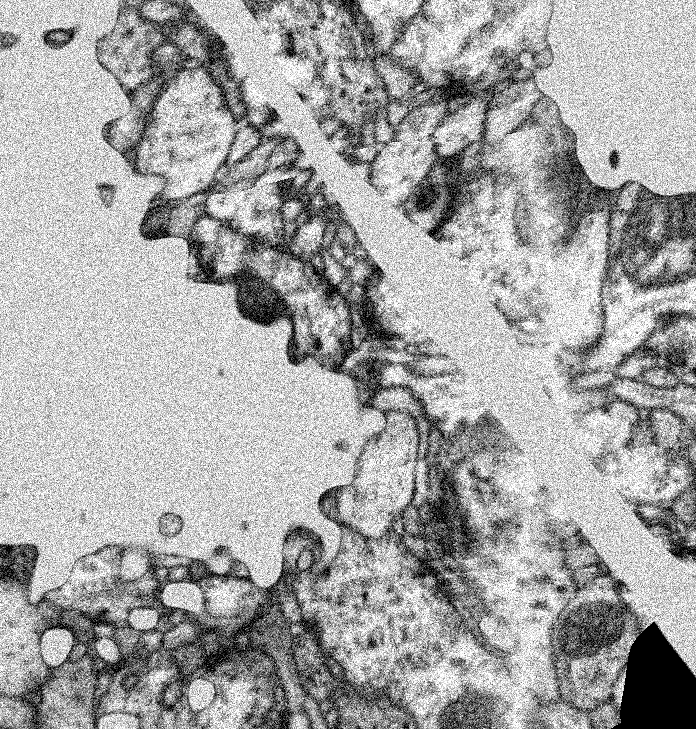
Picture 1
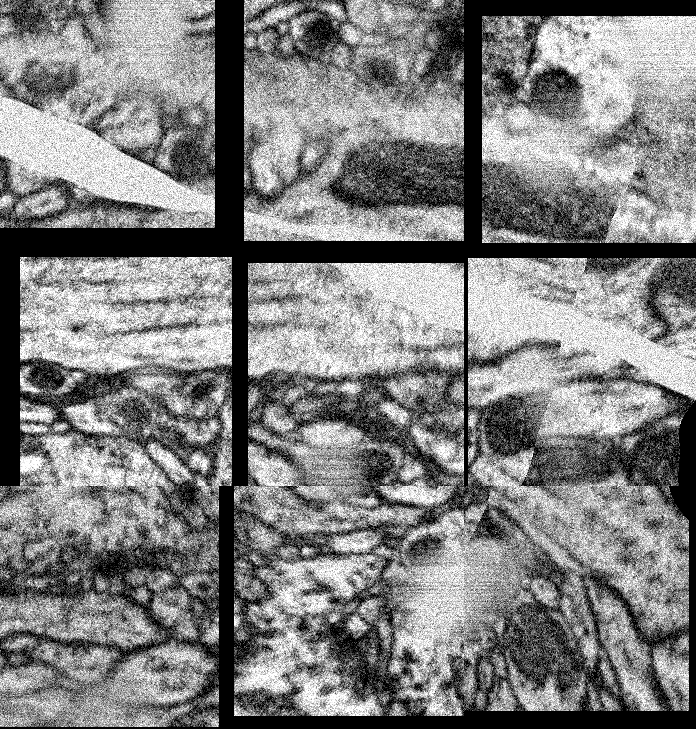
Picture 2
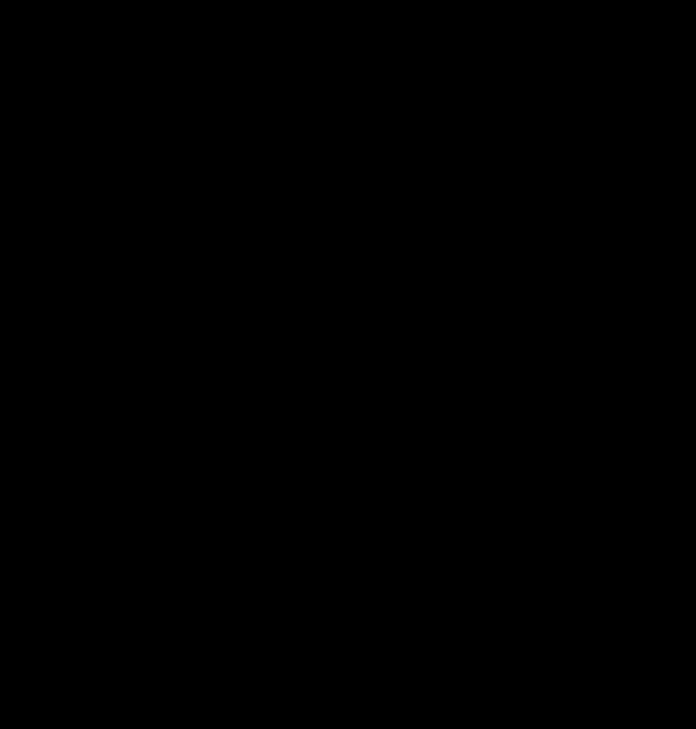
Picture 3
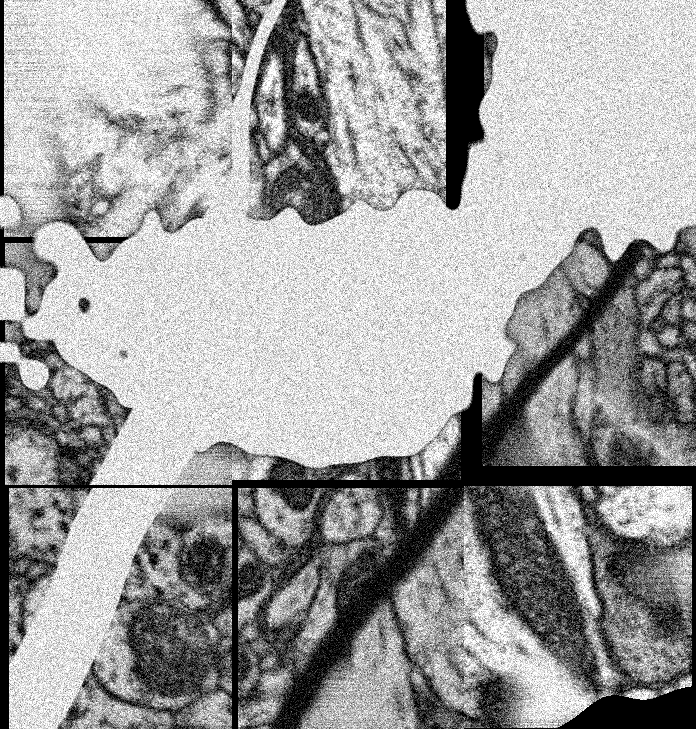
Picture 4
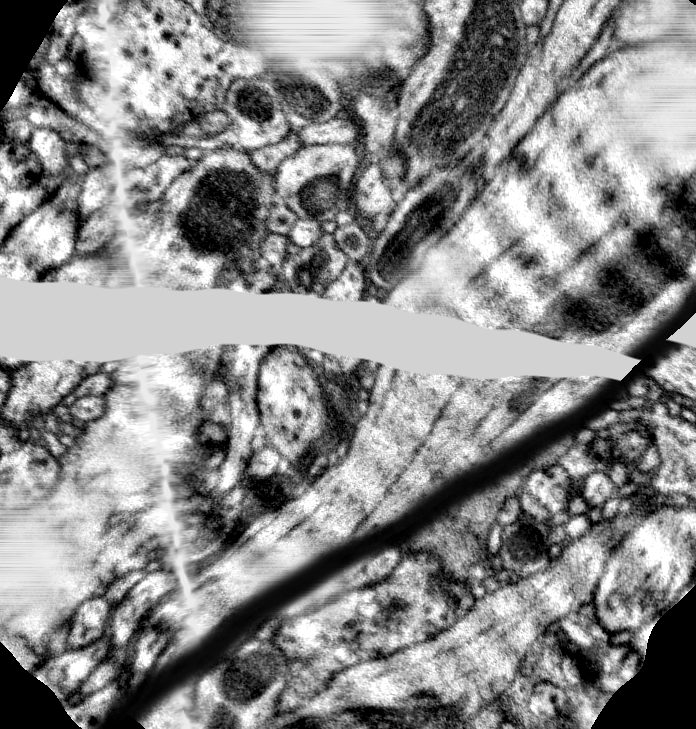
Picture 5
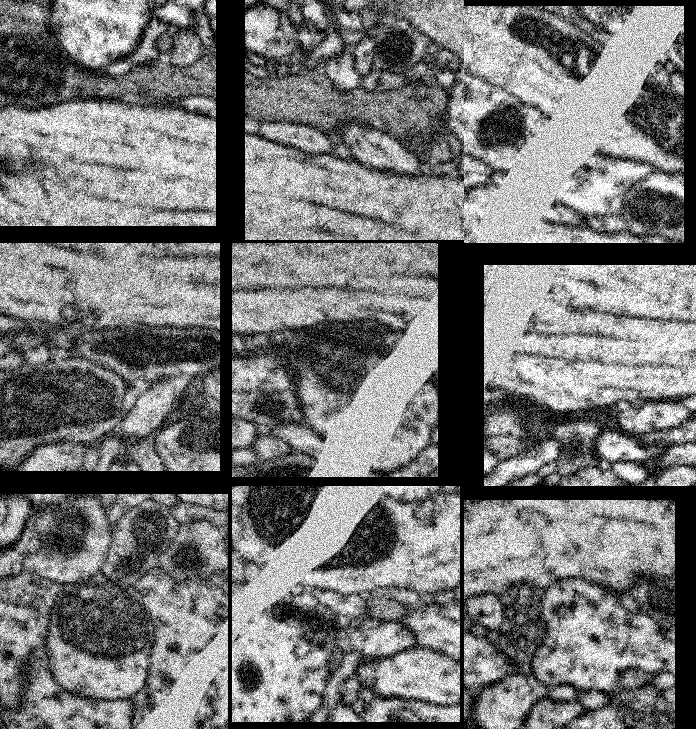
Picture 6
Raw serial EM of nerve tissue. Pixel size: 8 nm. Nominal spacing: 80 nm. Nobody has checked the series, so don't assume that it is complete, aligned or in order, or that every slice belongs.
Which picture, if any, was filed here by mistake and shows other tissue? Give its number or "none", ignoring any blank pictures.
1

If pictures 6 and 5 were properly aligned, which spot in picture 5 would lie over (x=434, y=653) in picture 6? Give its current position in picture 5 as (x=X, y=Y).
(x=64, y=248)

